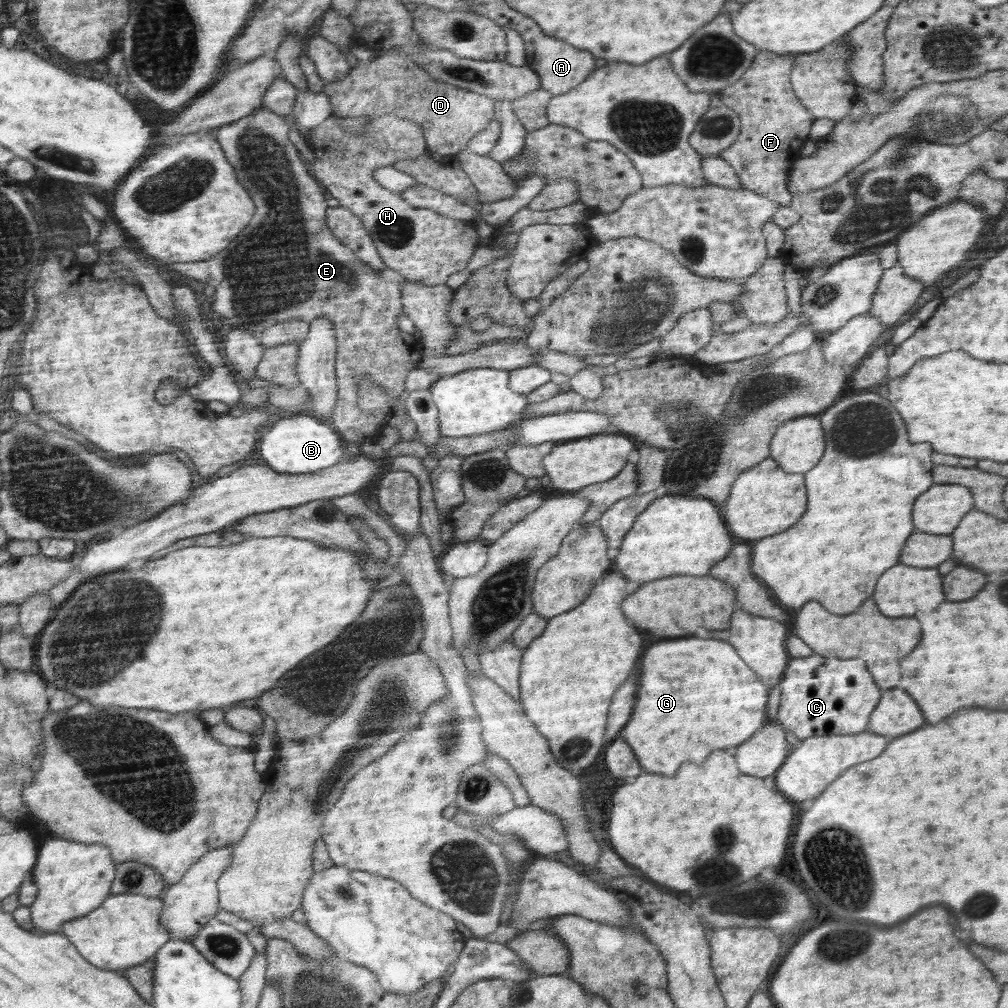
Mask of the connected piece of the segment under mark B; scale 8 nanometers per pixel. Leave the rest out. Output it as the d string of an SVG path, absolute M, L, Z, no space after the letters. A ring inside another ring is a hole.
M293 414L276 419L274 425L266 430L260 441L260 454L266 464L278 473L306 474L324 471L335 466L345 458L342 439L335 428L322 422L312 414Z

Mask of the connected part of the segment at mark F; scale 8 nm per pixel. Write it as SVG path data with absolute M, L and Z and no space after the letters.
M760 51L747 71L717 96L718 100L739 113L742 133L720 157L735 170L742 188L763 194L788 206L792 196L787 182L792 164L801 158L799 149L807 141L814 115L798 100L790 82L791 58Z

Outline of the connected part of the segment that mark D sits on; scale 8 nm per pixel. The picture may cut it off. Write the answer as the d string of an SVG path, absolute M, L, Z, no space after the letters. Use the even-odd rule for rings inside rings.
M400 50L386 52L367 64L357 63L346 78L324 85L323 93L330 97L336 116L396 115L418 123L424 129L428 151L453 156L466 149L467 144L495 118L494 99L431 78Z

